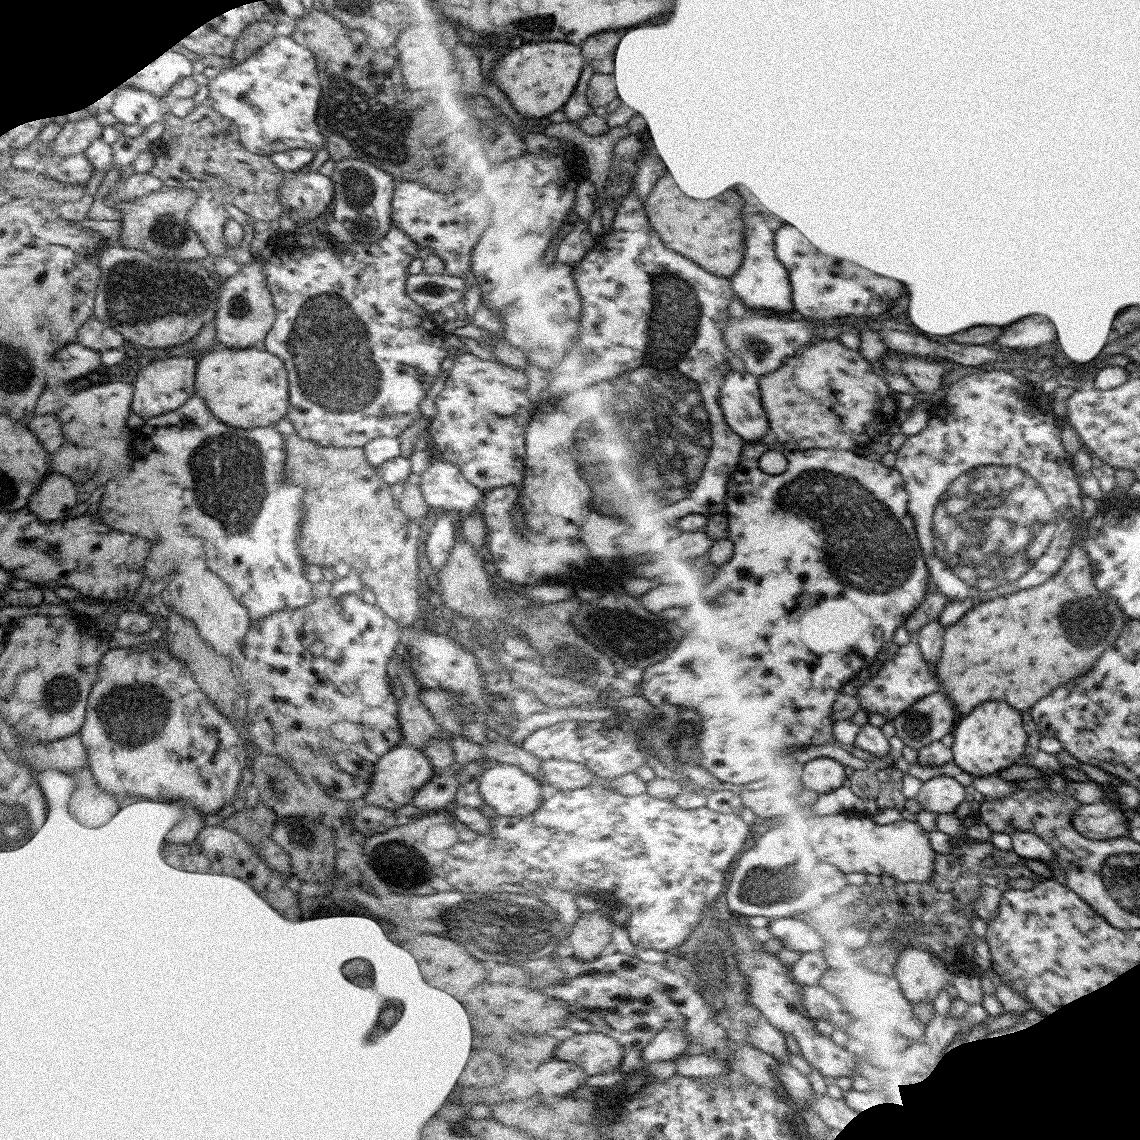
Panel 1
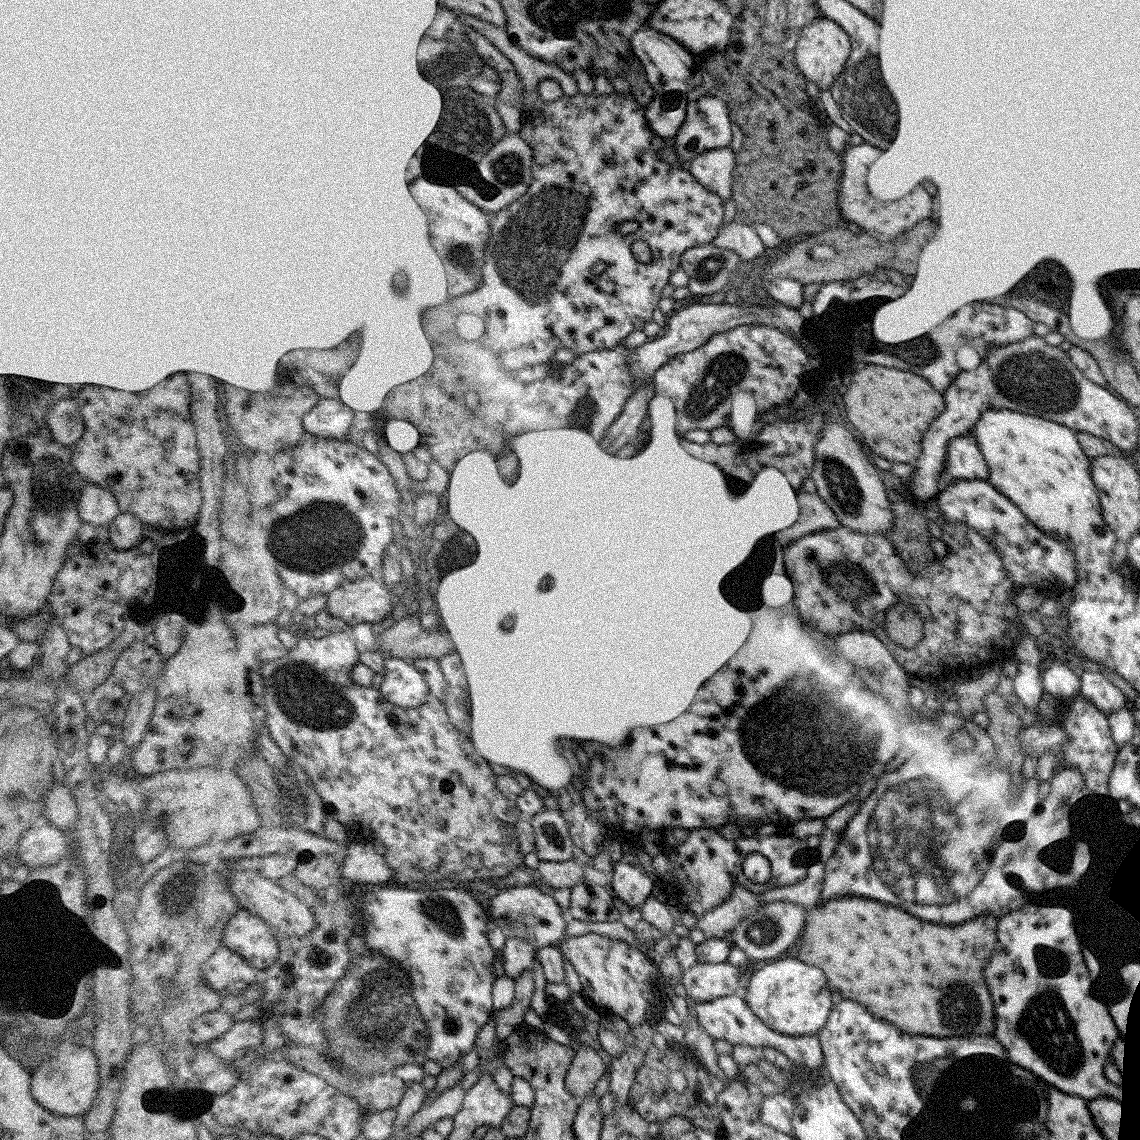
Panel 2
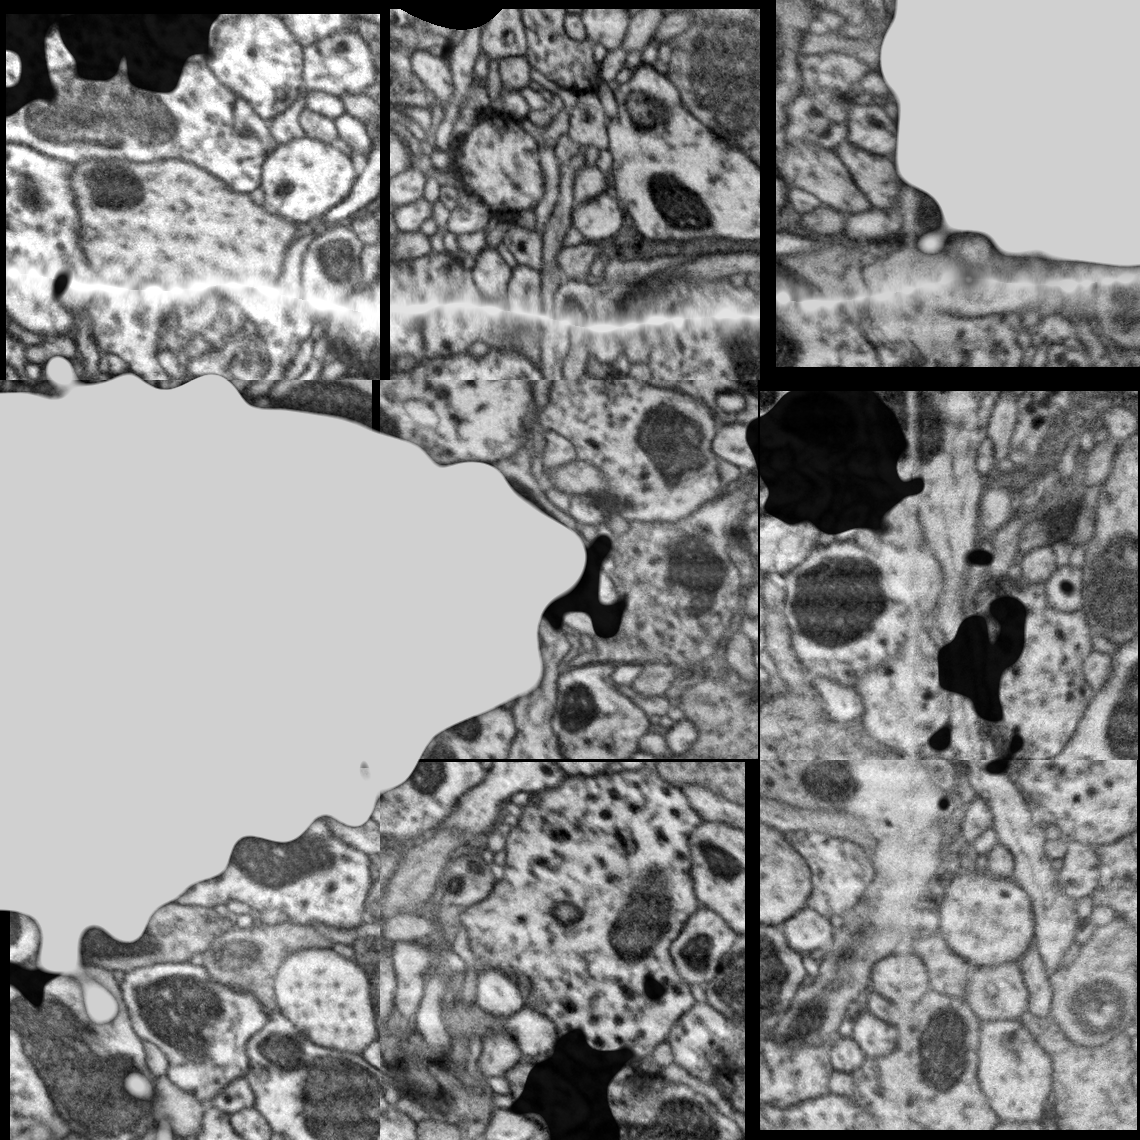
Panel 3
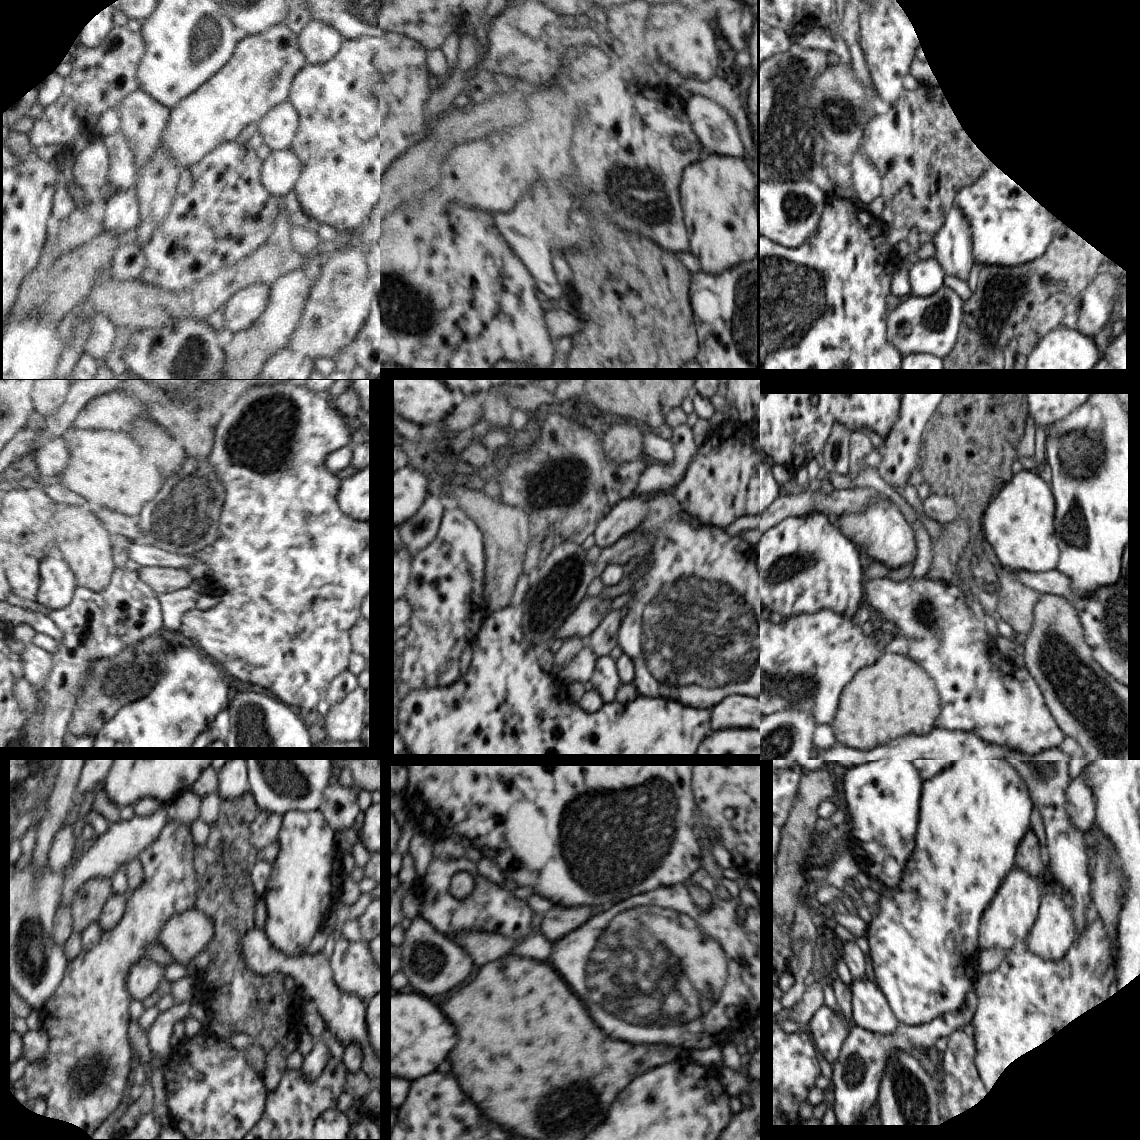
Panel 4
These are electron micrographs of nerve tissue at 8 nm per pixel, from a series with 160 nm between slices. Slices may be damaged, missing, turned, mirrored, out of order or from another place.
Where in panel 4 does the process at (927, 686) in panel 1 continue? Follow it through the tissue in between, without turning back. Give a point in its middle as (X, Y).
(486, 909)

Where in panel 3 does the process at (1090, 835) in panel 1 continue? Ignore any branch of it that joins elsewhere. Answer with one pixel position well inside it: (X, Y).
(342, 64)

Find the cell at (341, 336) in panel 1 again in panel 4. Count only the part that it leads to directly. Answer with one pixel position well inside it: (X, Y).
(781, 340)

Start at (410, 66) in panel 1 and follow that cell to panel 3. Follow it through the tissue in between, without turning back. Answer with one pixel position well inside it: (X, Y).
(390, 1139)

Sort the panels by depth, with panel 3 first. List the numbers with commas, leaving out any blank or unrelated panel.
3, 2, 4, 1

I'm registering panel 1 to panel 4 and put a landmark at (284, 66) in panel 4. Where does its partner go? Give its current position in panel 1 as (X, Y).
(92, 805)

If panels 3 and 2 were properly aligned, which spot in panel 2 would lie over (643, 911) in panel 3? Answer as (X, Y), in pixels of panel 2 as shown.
(551, 227)

